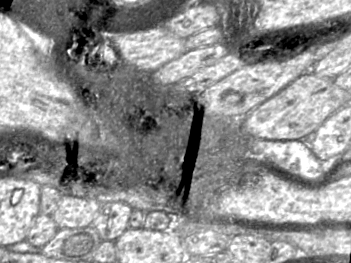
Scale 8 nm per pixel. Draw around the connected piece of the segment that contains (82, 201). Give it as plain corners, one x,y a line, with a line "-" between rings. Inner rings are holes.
62,195
56,210
51,214
58,228
81,228
91,225
101,203
90,197

